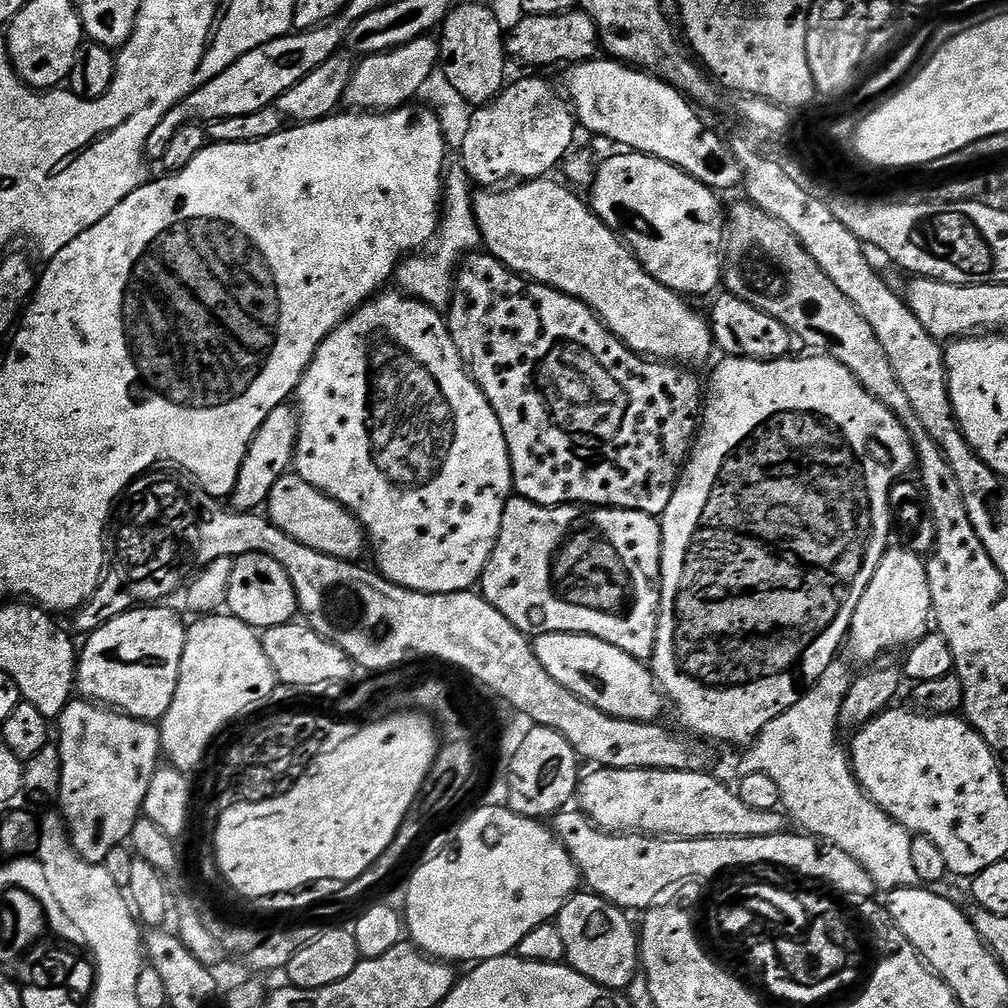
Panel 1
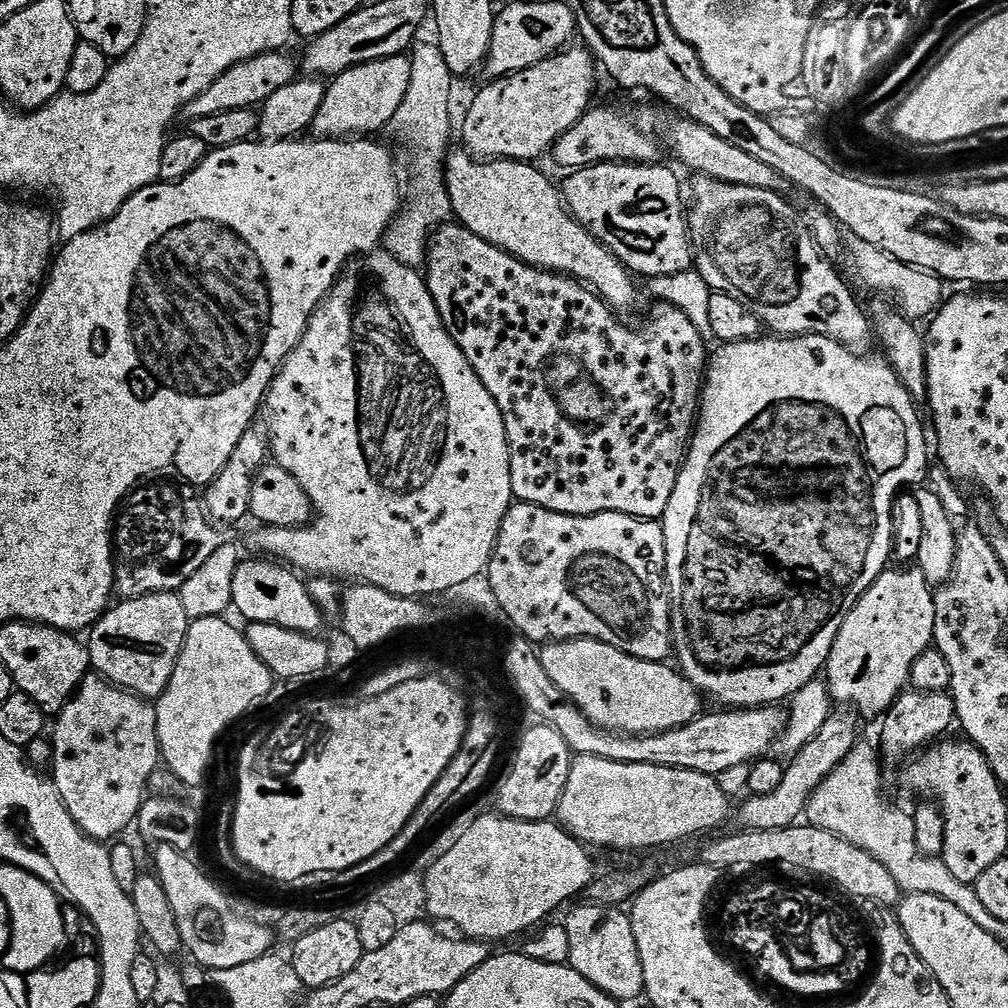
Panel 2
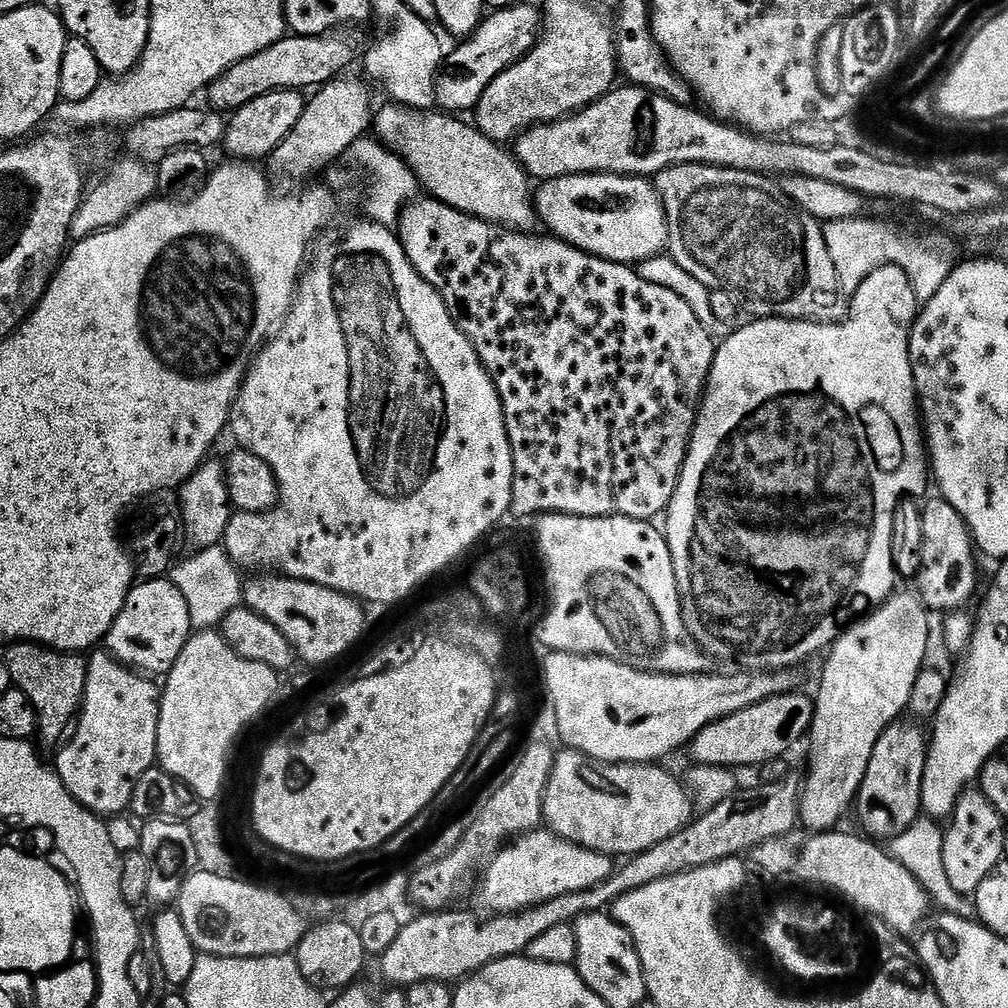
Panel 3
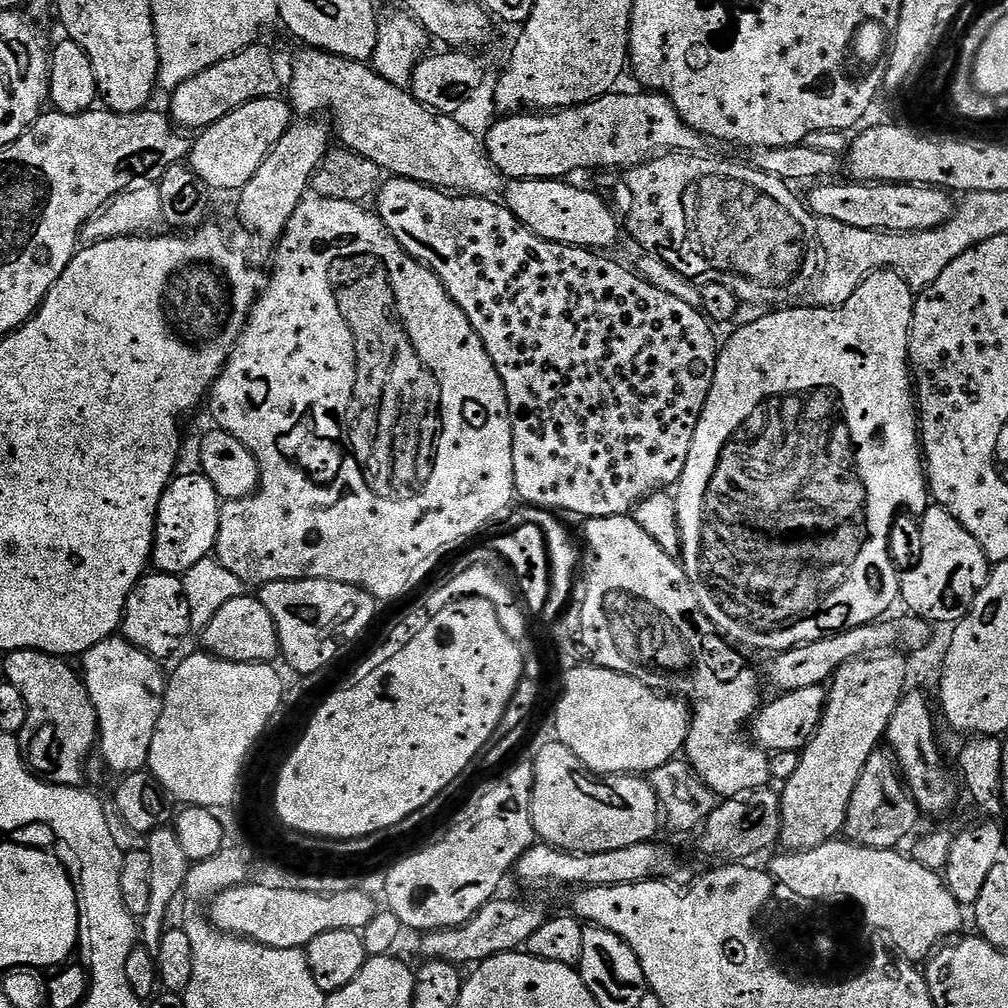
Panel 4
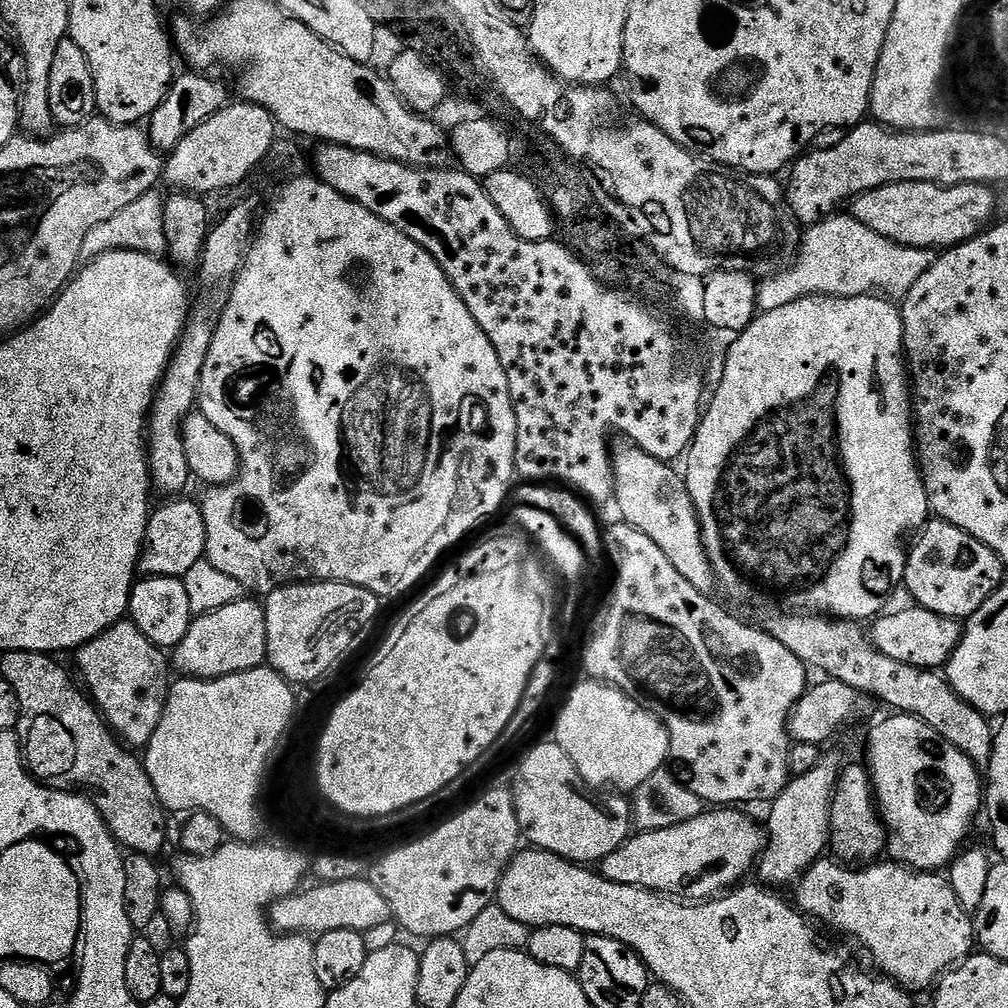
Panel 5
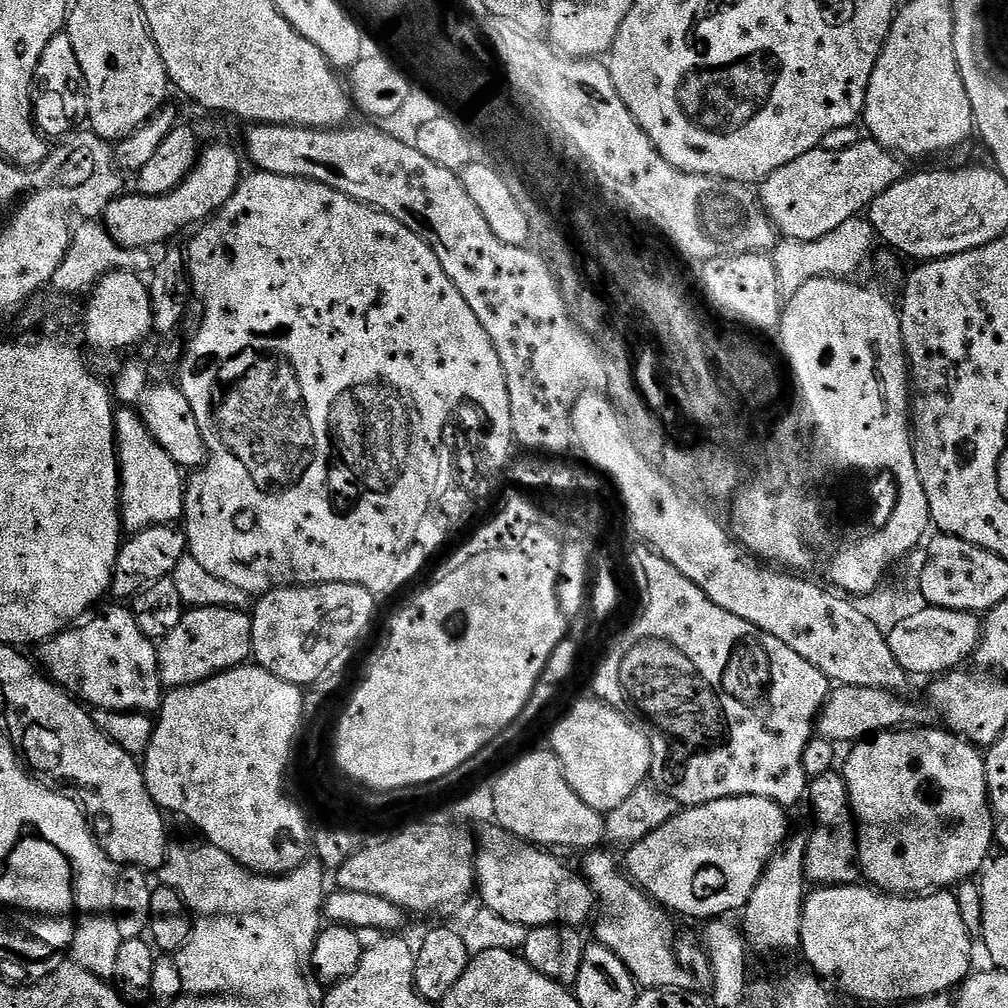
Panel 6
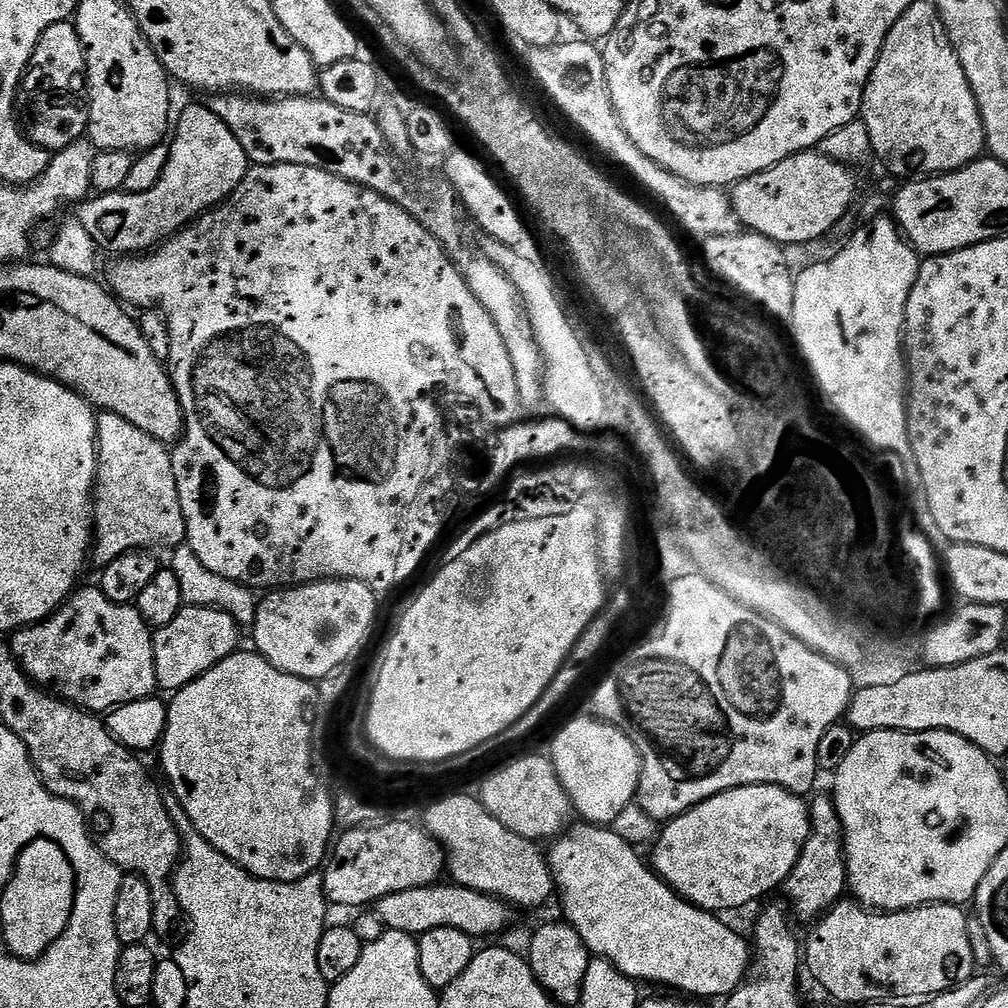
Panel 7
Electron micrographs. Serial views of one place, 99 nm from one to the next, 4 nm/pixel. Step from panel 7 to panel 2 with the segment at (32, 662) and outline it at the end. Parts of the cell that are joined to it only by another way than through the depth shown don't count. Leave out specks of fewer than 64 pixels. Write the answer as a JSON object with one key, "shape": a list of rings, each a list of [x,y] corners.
{"shape":[[[89,674],[84,677],[75,696],[55,717],[54,724],[50,778],[55,782],[58,794],[62,794],[62,802],[66,810],[70,810],[70,818],[74,818],[74,822],[78,822],[80,829],[92,840],[115,841],[119,832],[135,825],[149,791],[148,780],[162,764],[155,703],[109,684],[99,674]]]}

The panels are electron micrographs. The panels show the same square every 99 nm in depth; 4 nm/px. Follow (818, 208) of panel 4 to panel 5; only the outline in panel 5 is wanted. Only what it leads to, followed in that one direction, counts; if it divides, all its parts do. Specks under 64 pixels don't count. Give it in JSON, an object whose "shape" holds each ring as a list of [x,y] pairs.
{"shape":[[[926,182],[887,184],[856,197],[850,204],[850,215],[861,220],[870,230],[911,248],[947,250],[965,244],[993,223],[996,196],[986,184],[959,184],[944,187]]]}

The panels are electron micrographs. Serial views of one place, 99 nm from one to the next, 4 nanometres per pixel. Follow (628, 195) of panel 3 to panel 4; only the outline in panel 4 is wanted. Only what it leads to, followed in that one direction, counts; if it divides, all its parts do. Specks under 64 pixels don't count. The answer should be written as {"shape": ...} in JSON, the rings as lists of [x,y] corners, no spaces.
{"shape":[[[563,179],[513,180],[503,189],[502,200],[518,218],[518,222],[544,240],[570,244],[574,248],[608,250],[604,248],[610,247],[620,232],[615,214],[598,193],[566,183],[570,182]]]}

